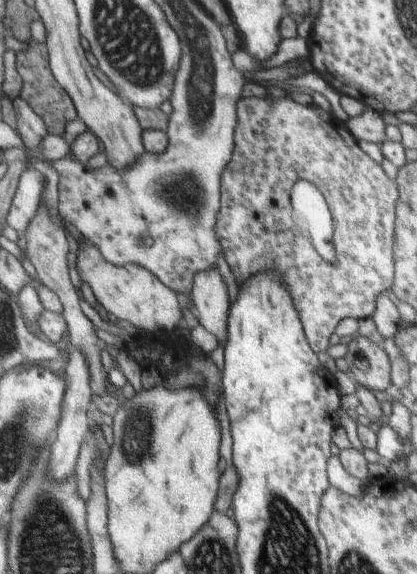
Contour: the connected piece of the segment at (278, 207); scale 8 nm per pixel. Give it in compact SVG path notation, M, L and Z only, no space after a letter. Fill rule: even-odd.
M242 97L241 101L236 104L236 128L233 130L233 152L229 158L228 164L221 170L220 178L220 208L217 210L216 216L216 234L217 240L220 242L223 257L227 262L228 268L234 277L235 283L242 285L246 283L250 277L254 277L257 273L264 273L266 268L274 270L279 275L279 280L292 298L294 307L298 310L298 314L302 314L302 326L306 326L306 338L310 338L310 346L314 346L314 352L326 352L328 338L332 336L336 325L340 320L351 318L360 320L360 318L368 318L371 316L376 304L376 296L378 293L388 292L392 284L392 243L393 229L396 228L396 204L398 194L398 186L395 179L391 179L385 170L382 170L374 160L370 160L356 144L346 146L346 142L340 138L340 134L336 132L330 114L326 114L320 108L314 108L312 105L302 105L284 97L278 97L274 100L264 99L262 97ZM298 179L304 179L311 182L323 194L329 213L331 214L331 223L333 226L332 244L334 248L334 258L326 258L326 254L322 254L322 250L318 250L312 244L312 238L308 234L306 228L302 228L294 216L292 216L292 204L290 204L290 192L294 188L294 184Z

